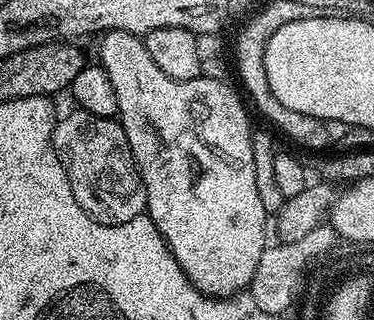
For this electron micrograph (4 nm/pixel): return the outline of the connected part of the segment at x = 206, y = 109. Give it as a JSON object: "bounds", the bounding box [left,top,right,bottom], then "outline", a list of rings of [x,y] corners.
{"bounds":[97,32,268,298],"outline":[[[107,32],[101,37],[102,45],[98,48],[97,59],[102,69],[108,74],[112,87],[116,90],[116,102],[118,103],[117,119],[122,125],[124,134],[128,138],[128,146],[132,146],[134,161],[138,172],[142,175],[142,185],[146,191],[145,215],[152,218],[156,230],[164,238],[168,250],[176,258],[180,270],[184,270],[186,277],[192,282],[196,290],[200,290],[203,296],[215,298],[233,298],[242,289],[247,289],[252,282],[252,274],[256,274],[256,262],[260,262],[260,254],[268,247],[266,240],[266,220],[268,213],[264,210],[264,202],[260,202],[260,194],[256,190],[256,166],[252,166],[252,127],[250,128],[250,116],[246,113],[247,105],[243,97],[233,92],[226,85],[225,79],[213,80],[203,75],[191,80],[177,80],[168,78],[156,62],[152,62],[152,54],[148,54],[145,39],[141,36],[133,36],[127,32]]]}

